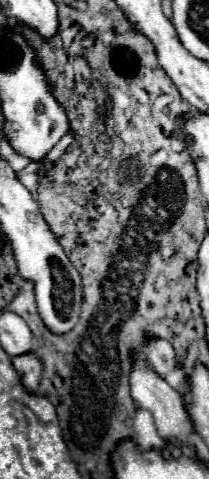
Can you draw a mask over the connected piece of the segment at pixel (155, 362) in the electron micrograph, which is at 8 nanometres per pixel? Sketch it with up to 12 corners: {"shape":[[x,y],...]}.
{"shape":[[166,340],[144,348],[146,360],[166,378],[176,368],[174,348]]}

